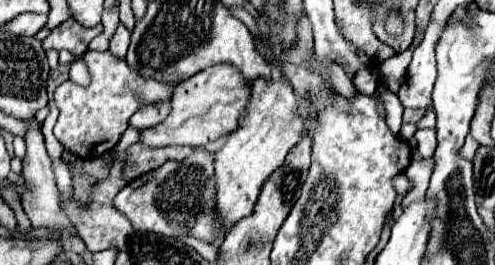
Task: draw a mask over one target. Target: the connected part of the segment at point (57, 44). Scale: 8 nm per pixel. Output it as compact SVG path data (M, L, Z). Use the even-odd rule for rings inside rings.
M66 20L60 26L56 26L44 40L44 50L68 50L76 56L82 56L90 44L92 38L96 38L102 32L102 24L94 28L84 28L76 20Z

